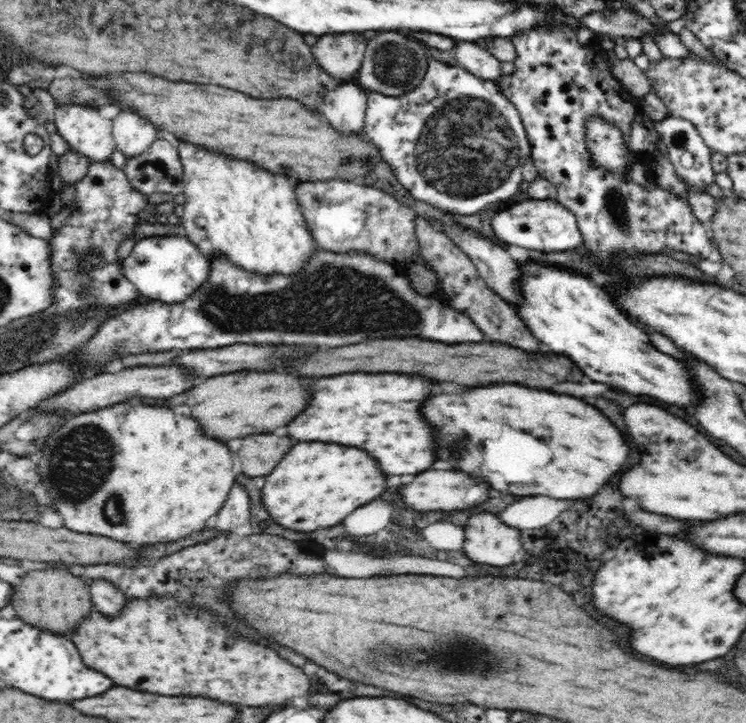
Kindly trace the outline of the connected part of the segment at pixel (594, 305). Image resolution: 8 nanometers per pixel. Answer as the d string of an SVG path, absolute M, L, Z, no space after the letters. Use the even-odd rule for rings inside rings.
M532 258L518 263L520 263L521 274L518 285L524 300L514 308L545 349L568 357L590 380L610 384L614 389L618 388L626 394L652 396L660 402L678 408L690 408L700 404L702 394L700 390L696 390L698 386L690 382L690 372L684 361L658 351L652 345L651 334L646 333L642 326L636 325L628 316L622 314L618 306L614 306L614 302L610 302L610 298L606 298L606 294L598 290L596 284L590 284L590 280L586 280L576 272L566 272L566 270L562 272L558 268L536 264L536 260Z

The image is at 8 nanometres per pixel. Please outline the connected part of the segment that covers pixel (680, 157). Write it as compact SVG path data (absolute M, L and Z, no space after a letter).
M667 116L663 120L654 123L658 132L659 140L664 142L668 149L668 157L674 165L677 175L685 182L692 186L694 192L705 192L710 184L716 180L714 169L712 169L711 152L696 127L688 120L682 118L673 118Z

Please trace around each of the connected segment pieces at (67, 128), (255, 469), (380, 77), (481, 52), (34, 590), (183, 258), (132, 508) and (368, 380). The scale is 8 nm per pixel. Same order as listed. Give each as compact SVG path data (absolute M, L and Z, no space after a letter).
M56 106L54 116L57 133L76 153L89 158L91 163L108 161L115 150L110 119L86 106Z
M254 434L242 440L242 448L238 450L238 460L242 472L250 478L266 476L274 466L282 460L282 454L290 450L290 442L272 434Z
M379 31L366 46L362 66L354 77L367 92L402 96L402 93L417 87L425 77L428 55L427 48L417 40L398 31Z
M460 41L455 47L456 62L478 78L497 80L502 76L502 61L476 42Z
M58 565L42 570L31 570L21 577L21 584L13 587L14 608L24 622L42 630L56 634L70 634L90 612L92 608L89 584L74 576L69 570Z
M156 235L140 238L130 256L124 260L122 269L124 277L134 283L138 291L148 300L164 302L166 305L180 304L194 294L208 281L211 261L195 248L188 237L173 235Z
M116 404L106 410L71 416L52 432L36 464L40 481L46 486L52 506L56 506L66 528L108 536L118 542L166 544L199 533L208 518L224 506L234 486L234 462L224 442L202 438L190 418L152 406Z
M338 374L310 382L310 402L286 432L298 442L336 442L356 446L376 458L384 474L418 474L434 462L434 436L420 416L420 402L430 394L430 382L404 374Z

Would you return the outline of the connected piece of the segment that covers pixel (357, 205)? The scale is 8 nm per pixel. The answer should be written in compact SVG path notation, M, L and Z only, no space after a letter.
M332 179L295 182L296 198L304 215L316 248L334 253L369 253L390 264L406 264L412 258L422 258L416 234L416 212L398 198L360 181Z

